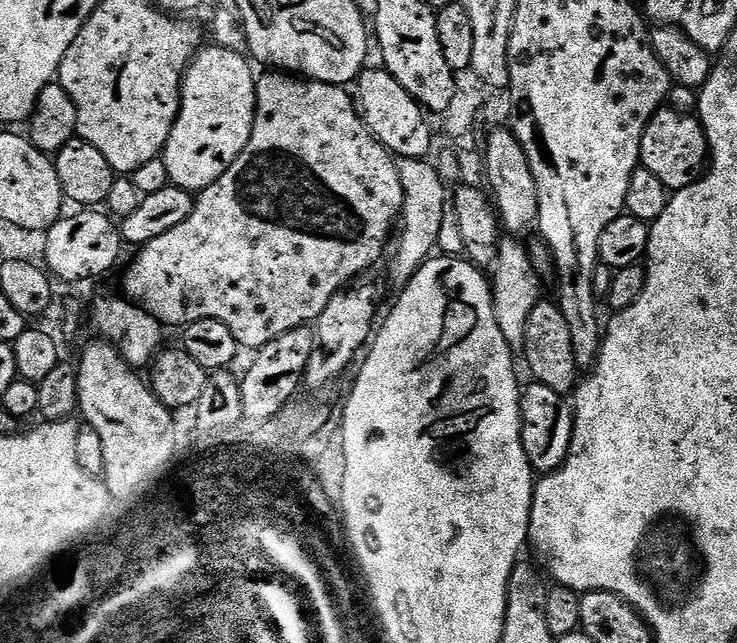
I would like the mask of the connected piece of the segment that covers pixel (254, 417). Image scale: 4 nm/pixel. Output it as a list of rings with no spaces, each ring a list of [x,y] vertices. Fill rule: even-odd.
[[[304,325],[287,331],[281,338],[267,343],[255,353],[252,366],[240,380],[243,412],[247,421],[268,420],[299,393],[297,390],[303,385],[304,370],[313,349],[314,336],[315,329]]]

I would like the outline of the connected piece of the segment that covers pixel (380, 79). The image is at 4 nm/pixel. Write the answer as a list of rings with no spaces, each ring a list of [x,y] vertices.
[[[365,67],[354,81],[354,99],[364,125],[374,134],[393,157],[405,160],[419,160],[429,155],[432,148],[432,128],[428,125],[429,117],[404,87],[383,67]]]

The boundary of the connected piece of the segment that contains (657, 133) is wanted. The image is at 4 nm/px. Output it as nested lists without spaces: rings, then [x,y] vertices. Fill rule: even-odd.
[[[661,107],[655,112],[640,139],[640,164],[658,177],[669,190],[679,190],[700,179],[709,159],[708,139],[704,125],[695,115],[676,108]]]

